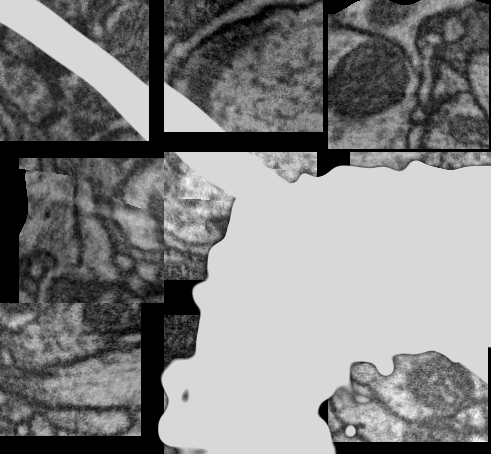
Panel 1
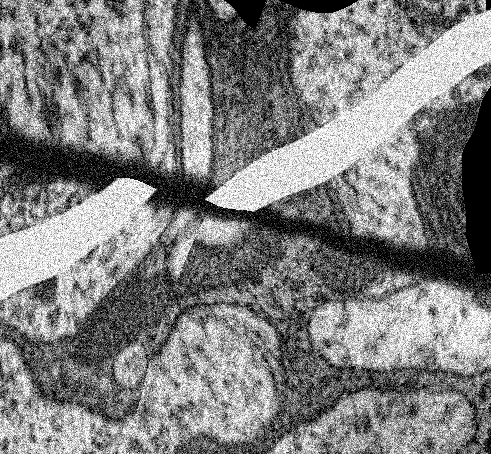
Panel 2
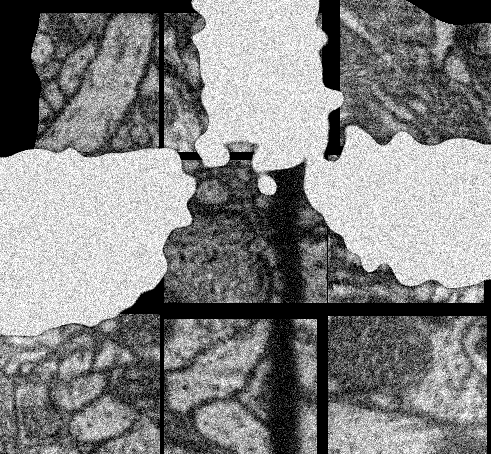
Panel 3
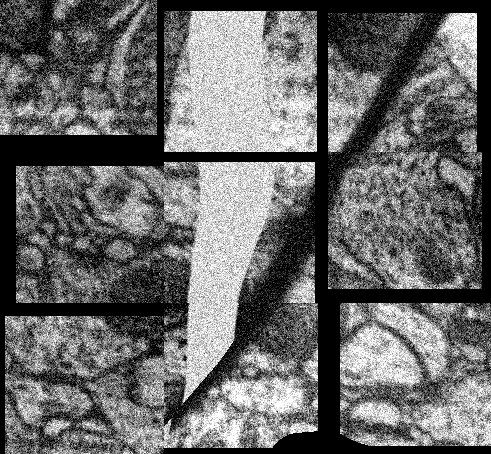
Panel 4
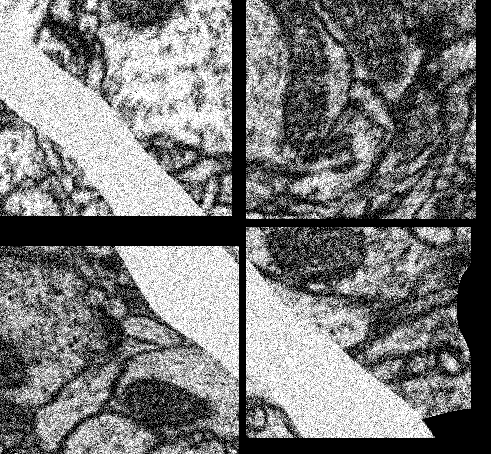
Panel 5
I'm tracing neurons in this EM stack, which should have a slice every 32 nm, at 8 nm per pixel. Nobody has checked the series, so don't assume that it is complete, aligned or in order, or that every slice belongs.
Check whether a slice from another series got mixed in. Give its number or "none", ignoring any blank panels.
2

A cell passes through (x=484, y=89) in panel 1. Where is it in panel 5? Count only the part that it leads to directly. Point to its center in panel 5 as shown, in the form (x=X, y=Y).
(x=16, y=4)

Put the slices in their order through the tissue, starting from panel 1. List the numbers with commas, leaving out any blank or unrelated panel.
1, 3, 5, 4

